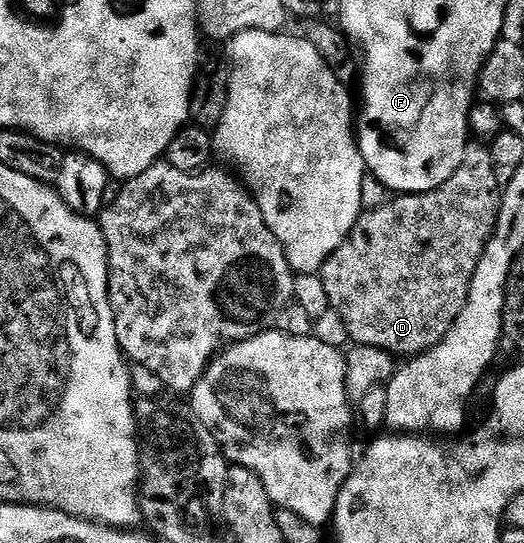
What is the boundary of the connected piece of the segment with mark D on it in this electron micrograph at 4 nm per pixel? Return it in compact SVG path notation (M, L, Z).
M467 144L466 157L460 163L460 167L456 167L452 179L440 183L440 187L436 187L427 193L394 195L391 196L388 203L384 203L384 207L365 210L352 227L352 231L344 239L344 243L340 243L340 247L336 247L334 254L322 264L320 276L324 283L324 291L328 291L328 303L332 309L338 312L340 319L344 319L344 324L348 326L348 335L354 345L380 347L384 351L394 354L395 358L413 359L418 354L427 353L429 349L440 344L444 335L448 335L448 331L452 331L460 311L464 311L464 307L468 303L474 272L480 263L480 259L486 254L486 245L492 239L494 228L498 226L498 216L502 210L502 194L504 192L504 187L496 179L496 171L492 167L489 144L474 144Z

